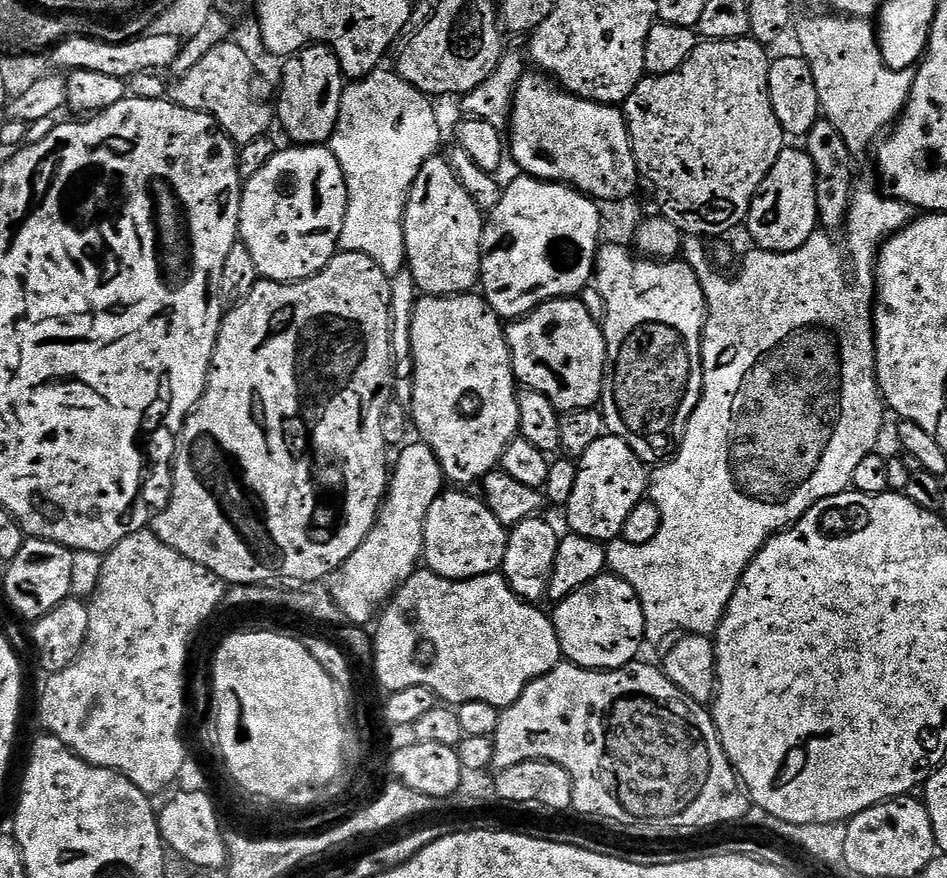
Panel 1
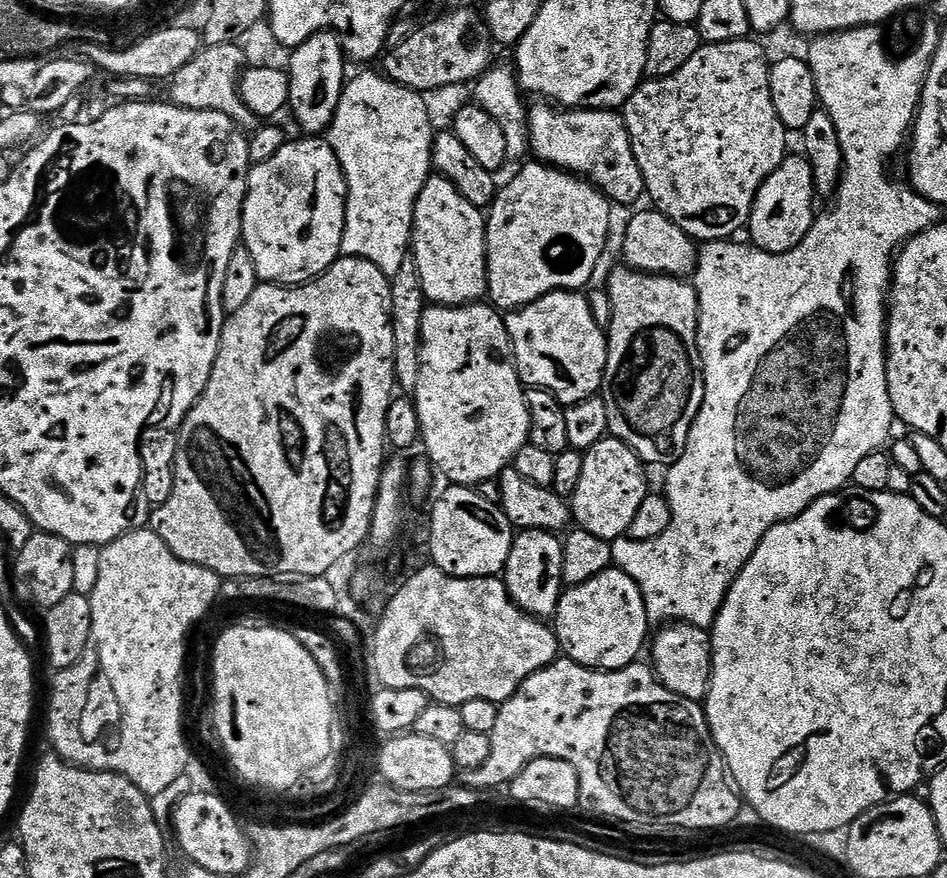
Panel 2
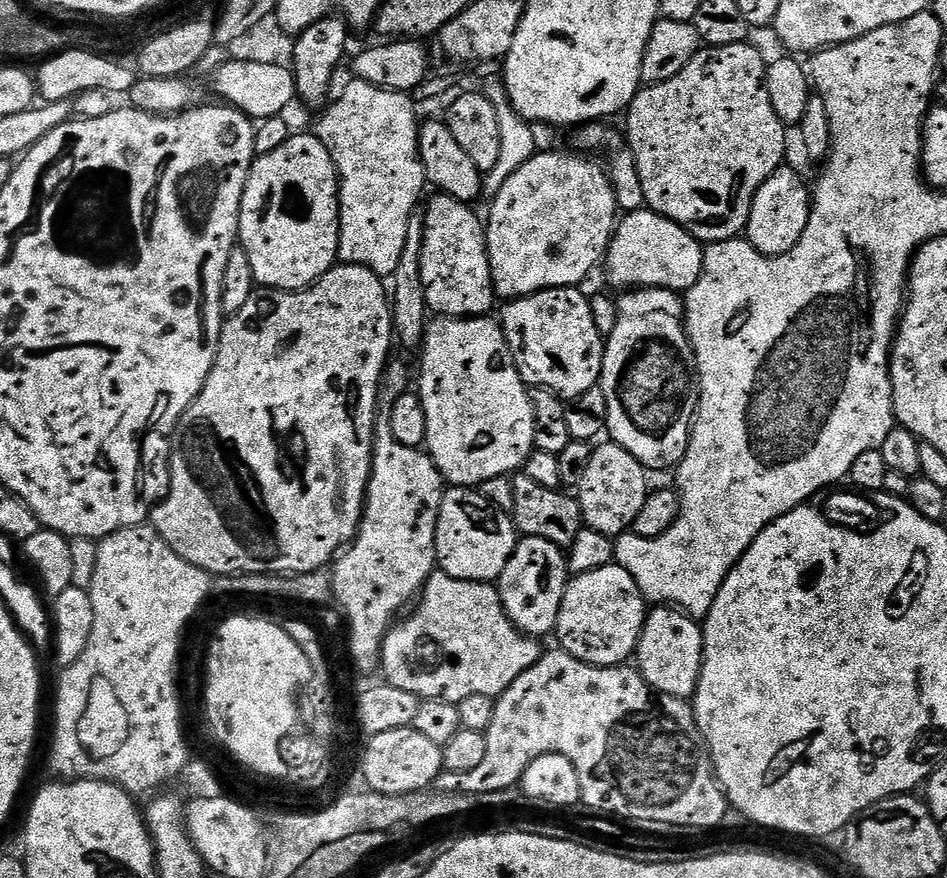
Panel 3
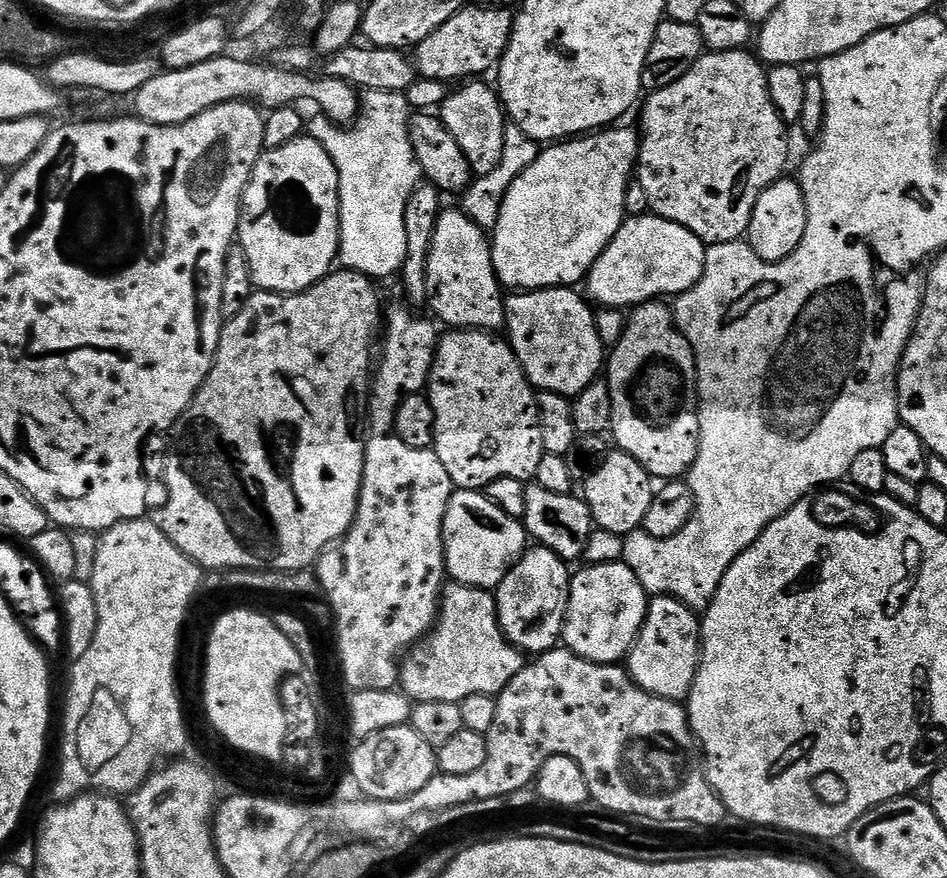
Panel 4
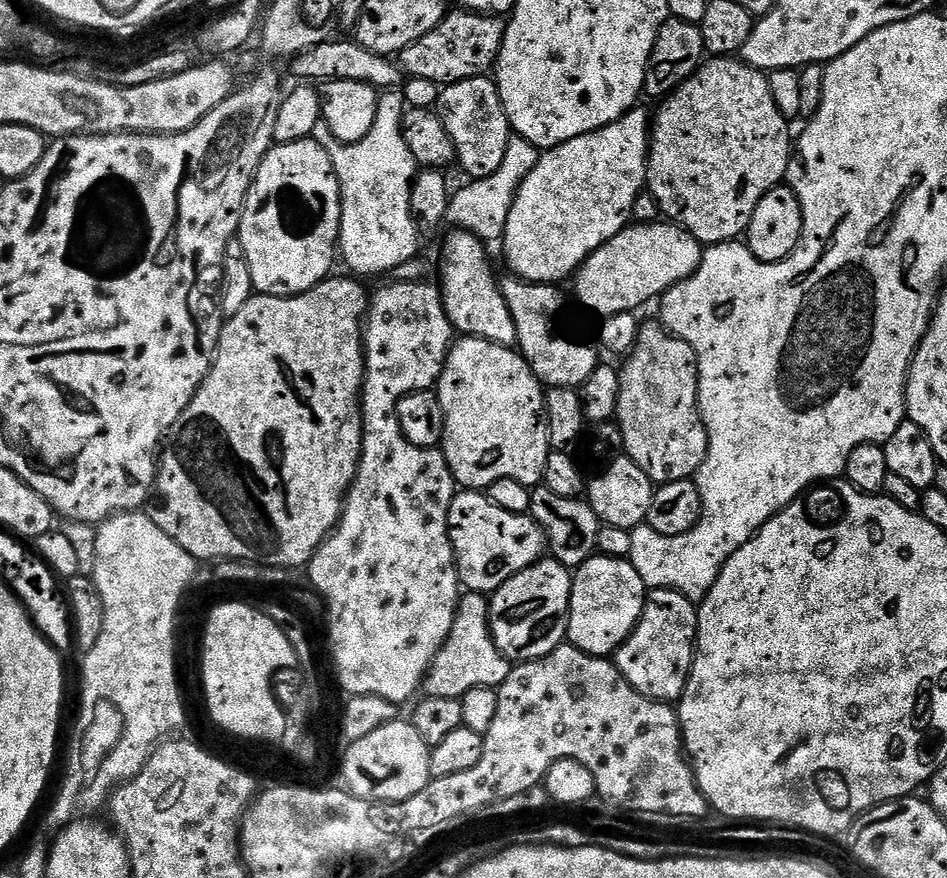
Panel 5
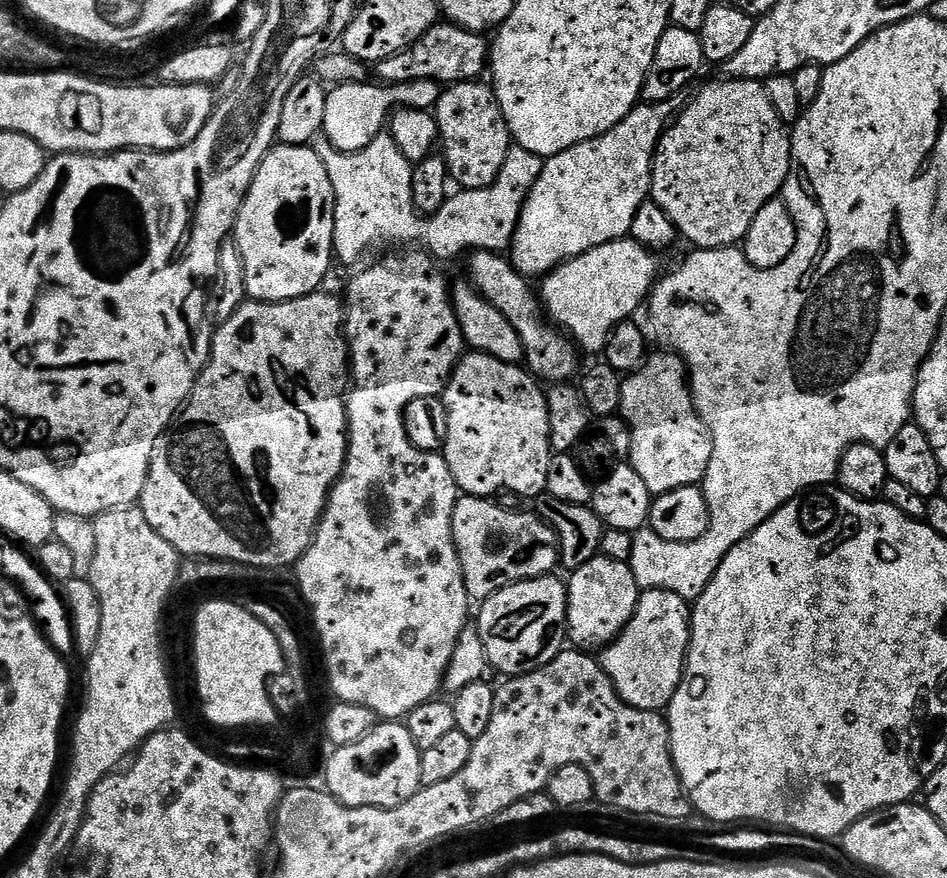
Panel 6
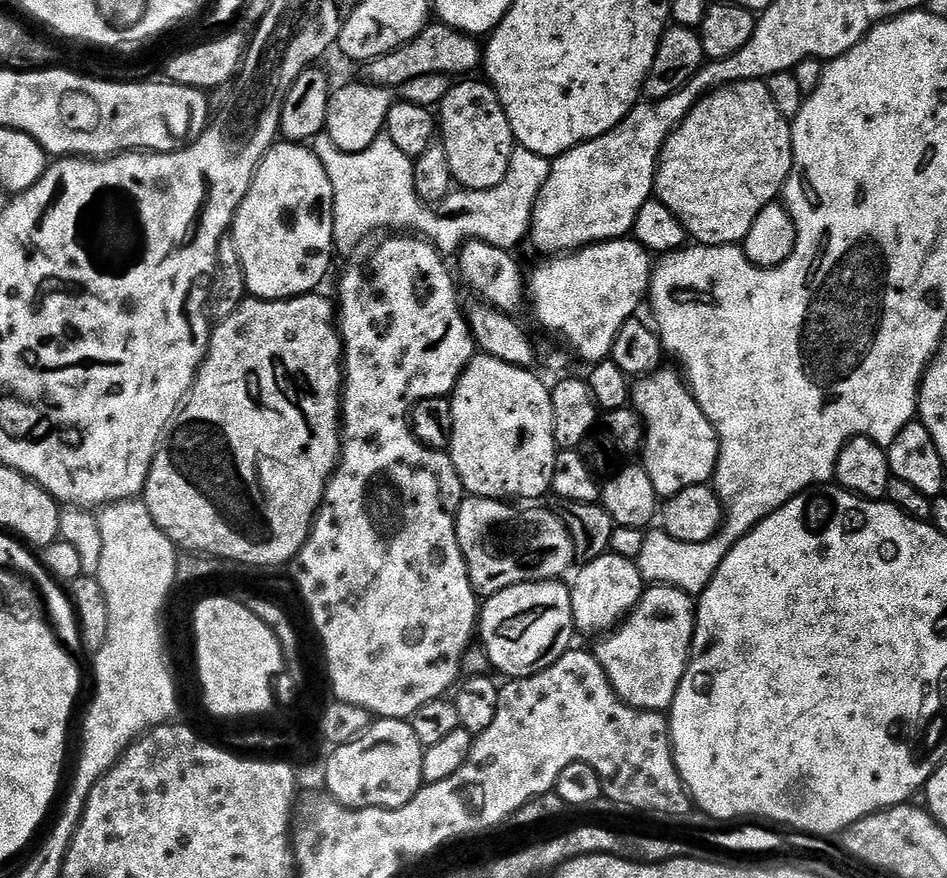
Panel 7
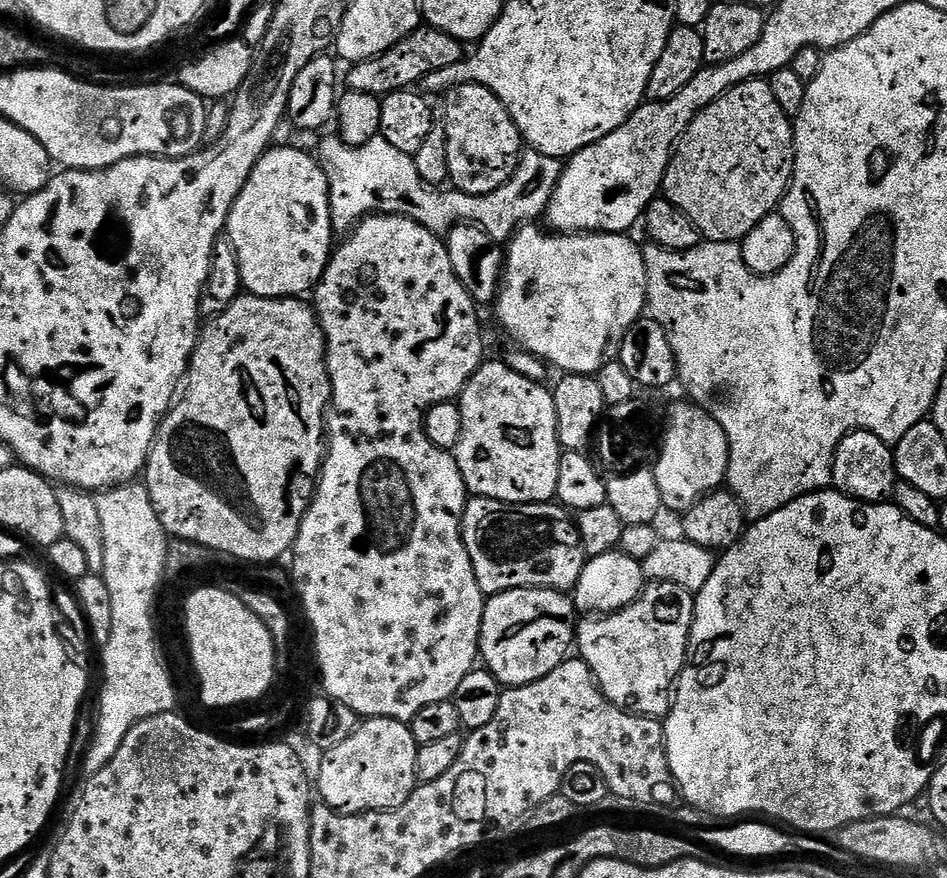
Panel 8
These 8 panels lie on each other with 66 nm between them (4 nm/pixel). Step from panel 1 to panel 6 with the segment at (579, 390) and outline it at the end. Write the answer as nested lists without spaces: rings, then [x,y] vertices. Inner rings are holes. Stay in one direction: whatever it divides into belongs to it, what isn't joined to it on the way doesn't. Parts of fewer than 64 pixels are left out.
[[[476,250],[469,256],[472,256],[468,260],[468,268],[472,271],[471,283],[508,319],[510,326],[518,330],[518,338],[522,338],[527,367],[541,381],[571,381],[572,375],[576,372],[577,345],[555,323],[546,319],[541,297],[537,293],[536,296],[532,293],[532,288],[528,285],[531,283],[516,271],[507,255]]]

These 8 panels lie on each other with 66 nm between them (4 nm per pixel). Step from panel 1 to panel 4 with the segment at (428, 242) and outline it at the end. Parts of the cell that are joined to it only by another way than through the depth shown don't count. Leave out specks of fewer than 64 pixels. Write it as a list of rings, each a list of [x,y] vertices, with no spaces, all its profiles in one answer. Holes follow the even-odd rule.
[[[445,207],[434,226],[426,282],[427,307],[432,307],[431,315],[441,325],[448,324],[444,326],[452,330],[479,330],[493,334],[504,328],[506,296],[494,270],[489,233],[479,228],[459,207]]]

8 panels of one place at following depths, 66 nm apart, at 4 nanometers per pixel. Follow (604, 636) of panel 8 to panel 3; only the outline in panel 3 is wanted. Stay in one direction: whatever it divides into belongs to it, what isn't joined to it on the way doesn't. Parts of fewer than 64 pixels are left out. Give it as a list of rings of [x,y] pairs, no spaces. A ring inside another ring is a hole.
[[[653,607],[644,617],[644,629],[634,653],[634,660],[653,692],[691,701],[695,697],[704,665],[703,627],[679,608]]]

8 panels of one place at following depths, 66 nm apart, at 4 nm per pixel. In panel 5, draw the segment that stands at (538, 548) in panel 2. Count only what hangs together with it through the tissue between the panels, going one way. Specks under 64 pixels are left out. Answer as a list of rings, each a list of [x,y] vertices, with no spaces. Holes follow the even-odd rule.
[[[545,558],[510,577],[498,591],[491,593],[488,628],[498,650],[516,664],[550,654],[565,643],[568,635],[568,607],[573,573],[555,558]]]

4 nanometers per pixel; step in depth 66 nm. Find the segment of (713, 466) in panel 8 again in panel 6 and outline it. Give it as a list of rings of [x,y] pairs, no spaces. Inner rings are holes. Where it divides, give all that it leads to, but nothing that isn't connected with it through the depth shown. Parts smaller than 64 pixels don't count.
[[[653,351],[637,372],[623,377],[620,403],[620,412],[632,429],[630,463],[653,497],[678,490],[678,486],[699,485],[712,457],[712,435],[696,412],[684,357],[663,351]]]

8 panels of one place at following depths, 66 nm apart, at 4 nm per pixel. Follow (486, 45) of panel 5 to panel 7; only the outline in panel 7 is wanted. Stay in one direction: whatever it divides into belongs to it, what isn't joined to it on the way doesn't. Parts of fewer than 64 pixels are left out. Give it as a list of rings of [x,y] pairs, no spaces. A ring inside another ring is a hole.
[[[439,22],[429,23],[427,28],[422,30],[422,34],[418,34],[418,38],[414,38],[409,44],[402,45],[398,50],[394,50],[390,54],[382,54],[376,60],[369,60],[363,65],[367,83],[374,84],[380,88],[388,88],[398,90],[403,84],[408,84],[411,80],[420,80],[423,76],[456,76],[452,78],[460,78],[465,74],[472,72],[481,67],[482,64],[482,48],[473,37],[468,36],[465,32],[454,30],[450,26]]]

